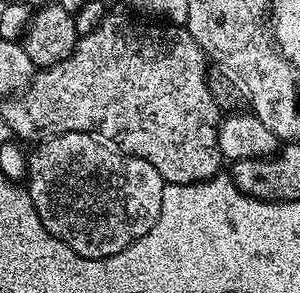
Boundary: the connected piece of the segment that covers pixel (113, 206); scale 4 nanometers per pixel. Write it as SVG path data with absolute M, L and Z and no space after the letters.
M89 132L50 136L35 148L38 149L34 153L31 151L28 156L30 197L48 234L72 246L76 254L84 258L108 258L112 254L120 254L120 250L128 250L132 242L144 238L144 234L148 234L148 230L156 226L162 213L164 181L152 162L129 156Z

